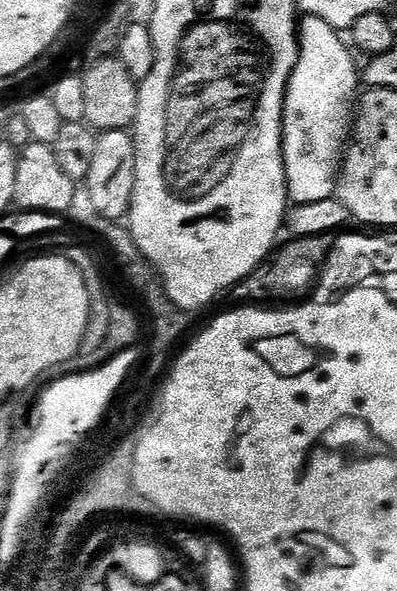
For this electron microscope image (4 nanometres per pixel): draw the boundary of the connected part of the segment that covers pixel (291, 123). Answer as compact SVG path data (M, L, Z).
M300 18L297 62L285 88L285 106L281 116L281 158L285 161L285 182L290 198L299 205L319 203L319 199L336 194L337 174L341 172L341 162L351 137L359 74L349 54L350 46L346 42L344 45L341 37L342 34L323 19Z

